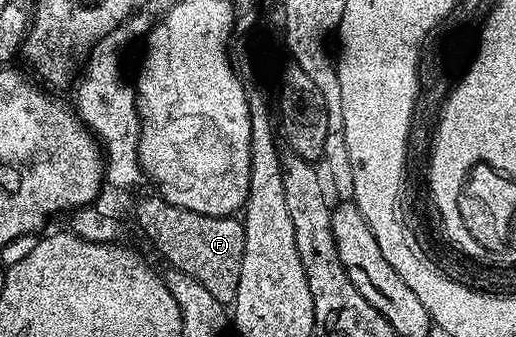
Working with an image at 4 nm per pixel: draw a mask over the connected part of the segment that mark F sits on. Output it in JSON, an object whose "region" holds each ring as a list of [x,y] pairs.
{"region":[[[150,193],[137,203],[137,223],[149,238],[150,245],[166,259],[170,268],[195,278],[216,301],[224,305],[232,304],[237,298],[245,244],[245,229],[240,218],[179,209],[160,195]]]}

